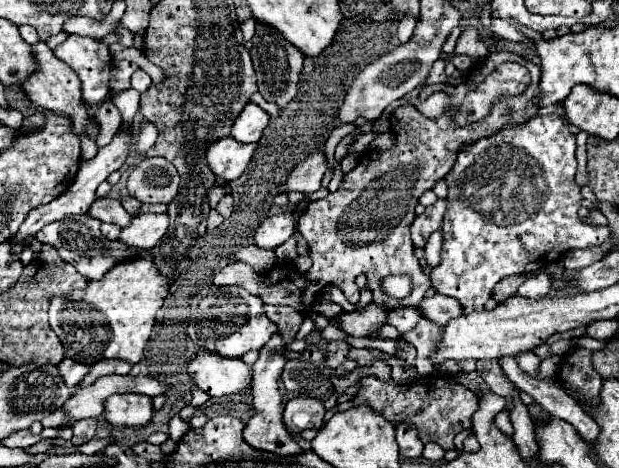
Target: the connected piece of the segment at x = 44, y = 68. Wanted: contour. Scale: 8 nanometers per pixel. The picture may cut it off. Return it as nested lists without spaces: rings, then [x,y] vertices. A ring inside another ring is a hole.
[[[44,42],[34,44],[34,52],[36,52],[36,60],[38,60],[38,72],[34,72],[26,80],[26,84],[22,84],[22,90],[40,108],[50,110],[50,112],[58,112],[58,114],[66,114],[72,120],[76,136],[88,136],[90,140],[96,140],[98,132],[100,132],[100,126],[88,114],[88,108],[86,108],[84,100],[82,100],[82,82],[80,82],[78,74],[74,70],[70,70],[70,66],[66,66],[62,60],[54,58],[52,50]]]

